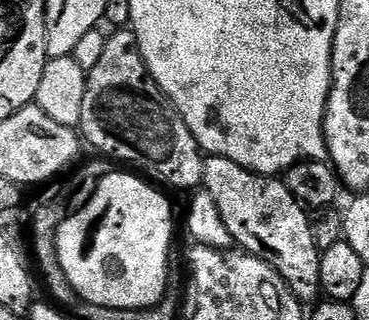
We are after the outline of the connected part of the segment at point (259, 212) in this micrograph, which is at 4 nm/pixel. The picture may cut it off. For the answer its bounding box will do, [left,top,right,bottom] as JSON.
[203,156,322,303]

